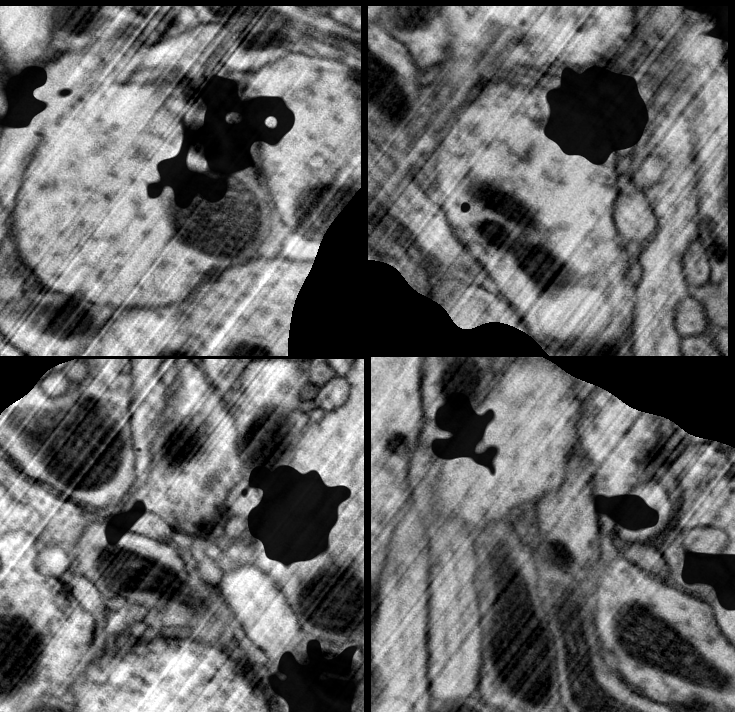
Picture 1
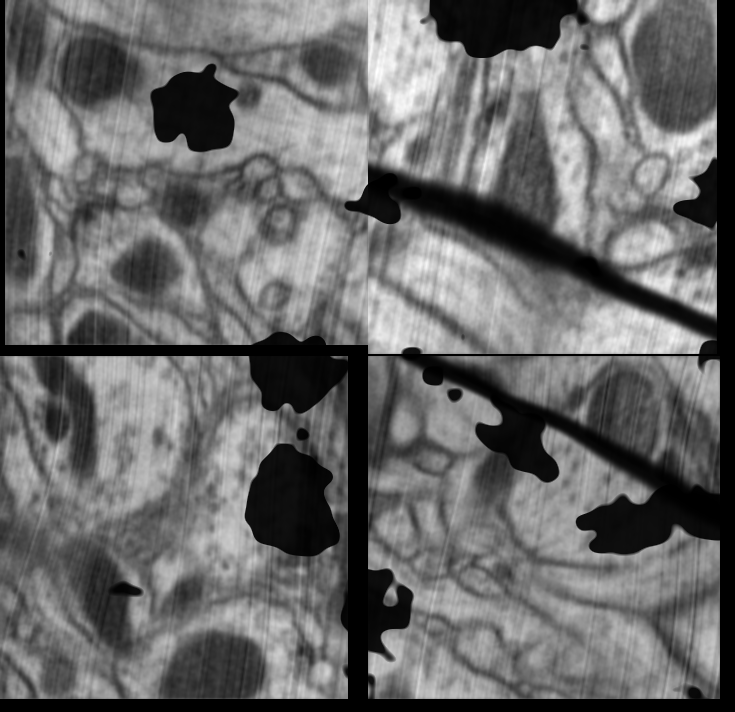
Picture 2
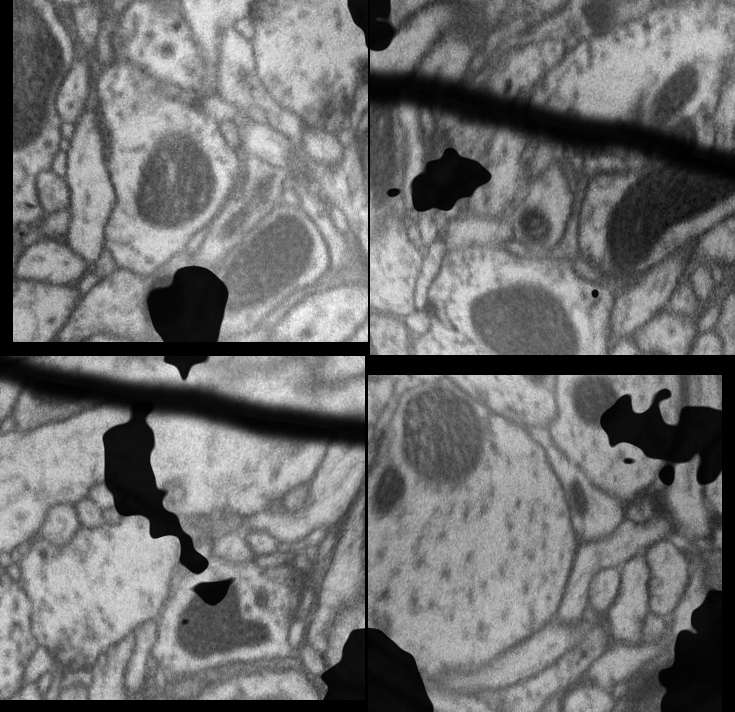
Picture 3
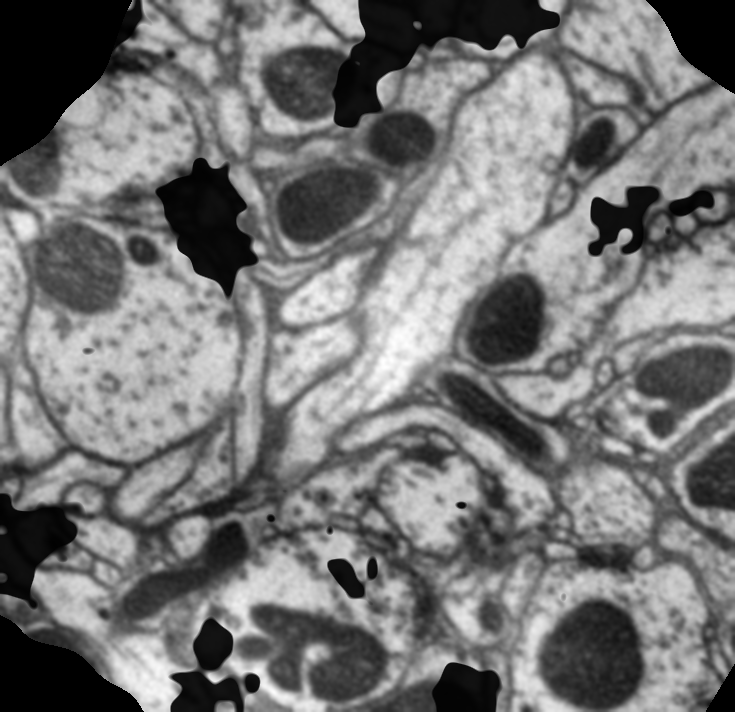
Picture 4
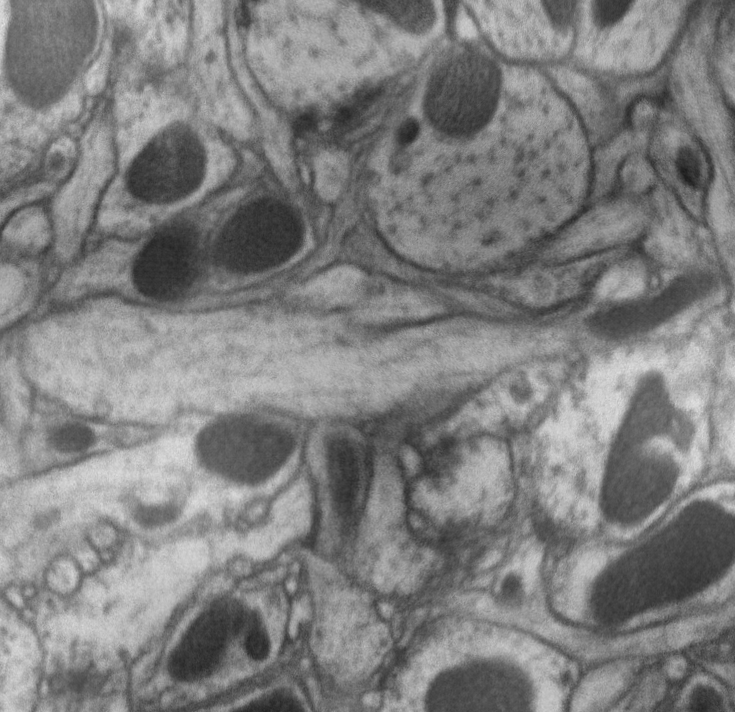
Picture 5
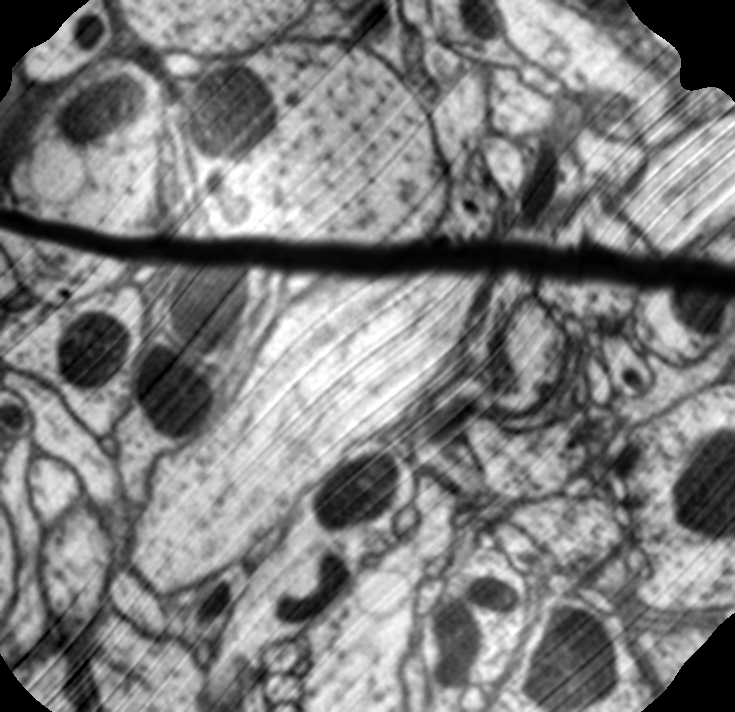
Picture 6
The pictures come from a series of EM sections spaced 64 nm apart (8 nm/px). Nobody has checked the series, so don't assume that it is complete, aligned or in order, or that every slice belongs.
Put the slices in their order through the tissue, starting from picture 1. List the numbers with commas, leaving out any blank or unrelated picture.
1, 2, 3, 4, 5, 6

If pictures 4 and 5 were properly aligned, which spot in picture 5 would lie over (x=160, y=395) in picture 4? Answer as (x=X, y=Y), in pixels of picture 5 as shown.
(x=491, y=213)

